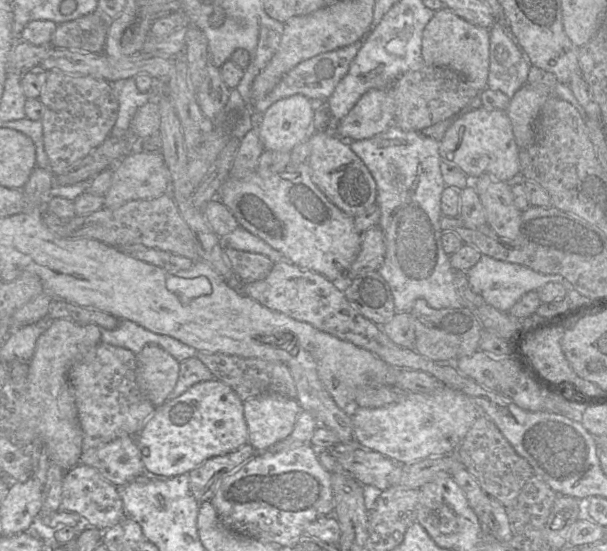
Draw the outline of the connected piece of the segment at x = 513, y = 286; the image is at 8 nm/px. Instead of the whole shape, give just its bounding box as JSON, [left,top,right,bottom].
[466,255,568,313]

